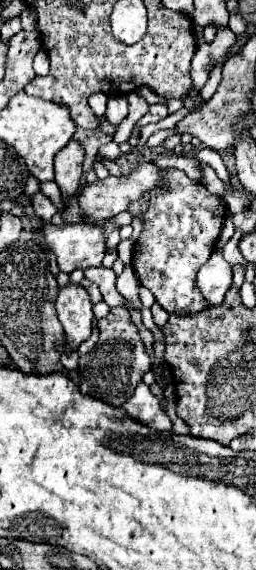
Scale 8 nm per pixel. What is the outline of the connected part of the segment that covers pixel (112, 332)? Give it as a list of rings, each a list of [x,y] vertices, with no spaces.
[[[111,308],[97,326],[101,332],[99,342],[87,356],[79,358],[79,386],[87,396],[99,398],[113,406],[123,406],[123,402],[131,398],[131,392],[135,392],[143,374],[151,370],[151,360],[147,356],[143,340],[139,340],[139,330],[135,328],[135,324],[131,324],[127,308]]]

